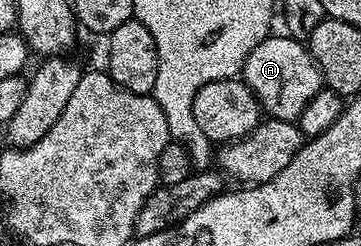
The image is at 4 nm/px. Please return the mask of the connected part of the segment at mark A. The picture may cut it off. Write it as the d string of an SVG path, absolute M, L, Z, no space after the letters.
M269 36L262 40L262 44L258 44L250 56L246 56L242 80L259 100L261 111L268 118L287 122L296 122L306 104L310 104L310 100L314 100L314 96L322 89L320 69L312 59L311 49L301 39L287 36Z

